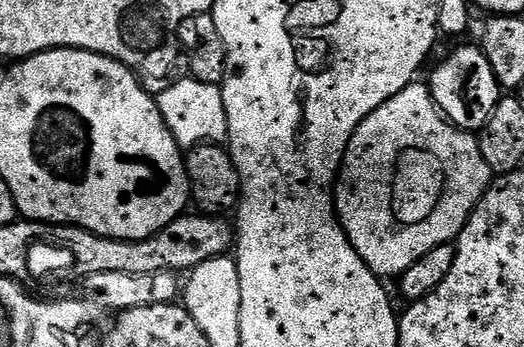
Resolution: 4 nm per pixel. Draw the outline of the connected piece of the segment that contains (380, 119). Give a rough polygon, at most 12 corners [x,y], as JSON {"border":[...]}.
{"border":[[425,83],[348,142],[337,218],[375,274],[457,241],[492,173]]}

